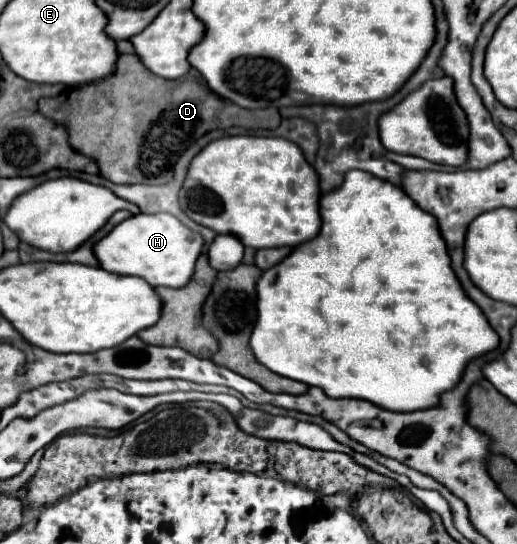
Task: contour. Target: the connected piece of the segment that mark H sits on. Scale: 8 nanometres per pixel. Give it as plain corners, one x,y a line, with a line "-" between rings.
139,213
115,225
113,231
95,243
93,253
105,271
141,277
151,287
185,287
193,275
193,265
201,255
201,249
203,237
187,229
177,217
169,213

